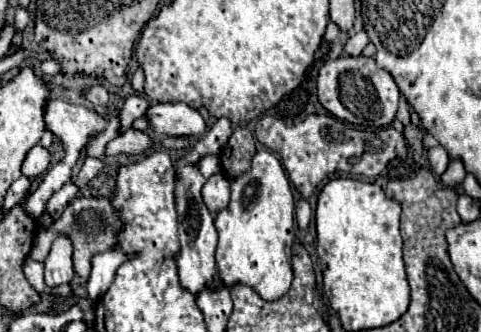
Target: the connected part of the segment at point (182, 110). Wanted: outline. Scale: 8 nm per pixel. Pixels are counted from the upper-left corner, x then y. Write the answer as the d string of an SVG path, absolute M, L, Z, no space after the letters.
M157 103L149 105L145 119L155 133L161 135L201 135L205 133L205 121L199 111L187 107L185 103Z

